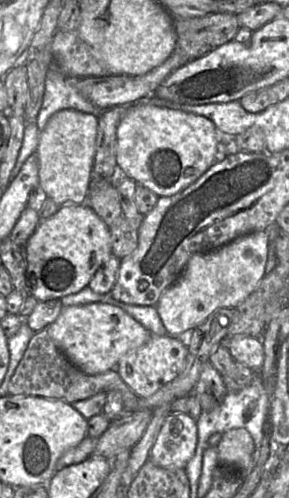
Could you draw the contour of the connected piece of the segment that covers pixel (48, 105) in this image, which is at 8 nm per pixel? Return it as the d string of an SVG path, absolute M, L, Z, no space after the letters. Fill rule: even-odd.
M51 66L45 79L45 91L42 106L36 124L40 132L45 128L48 119L63 109L74 109L99 116L103 110L96 107L77 88L79 78L72 78Z

